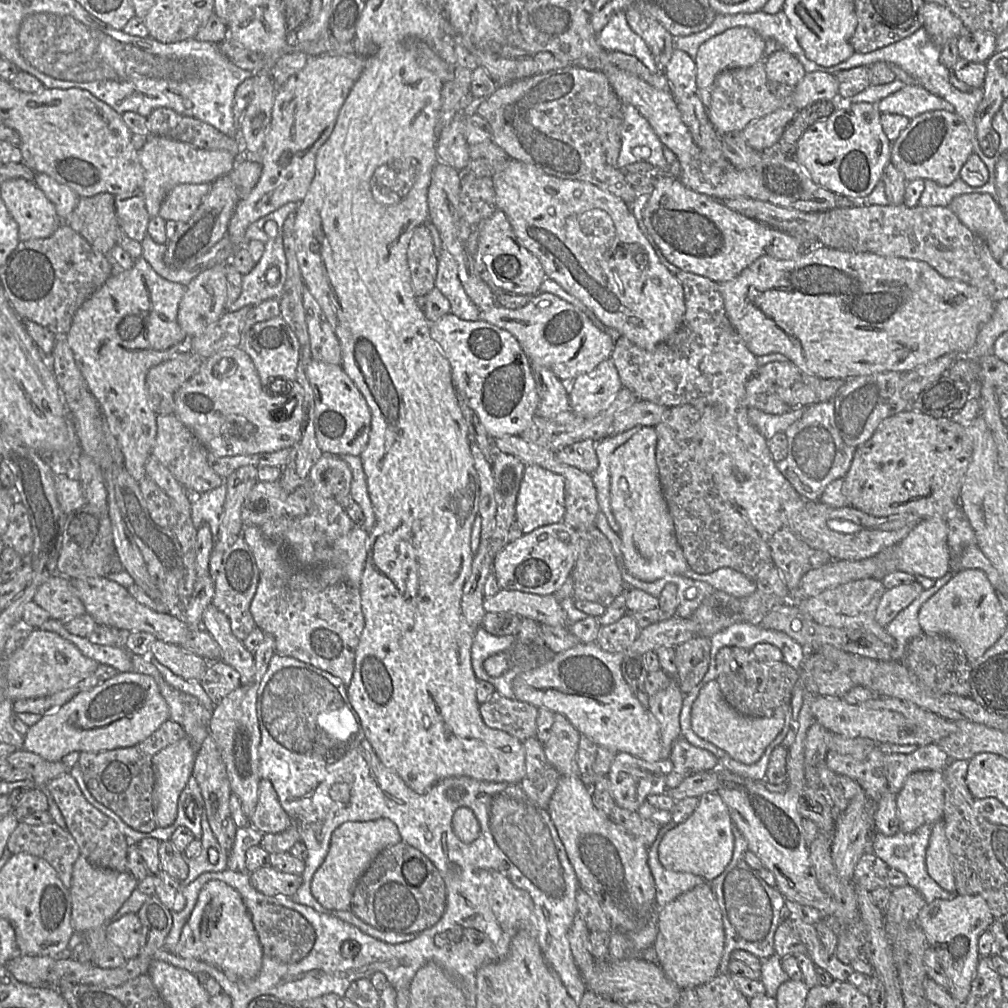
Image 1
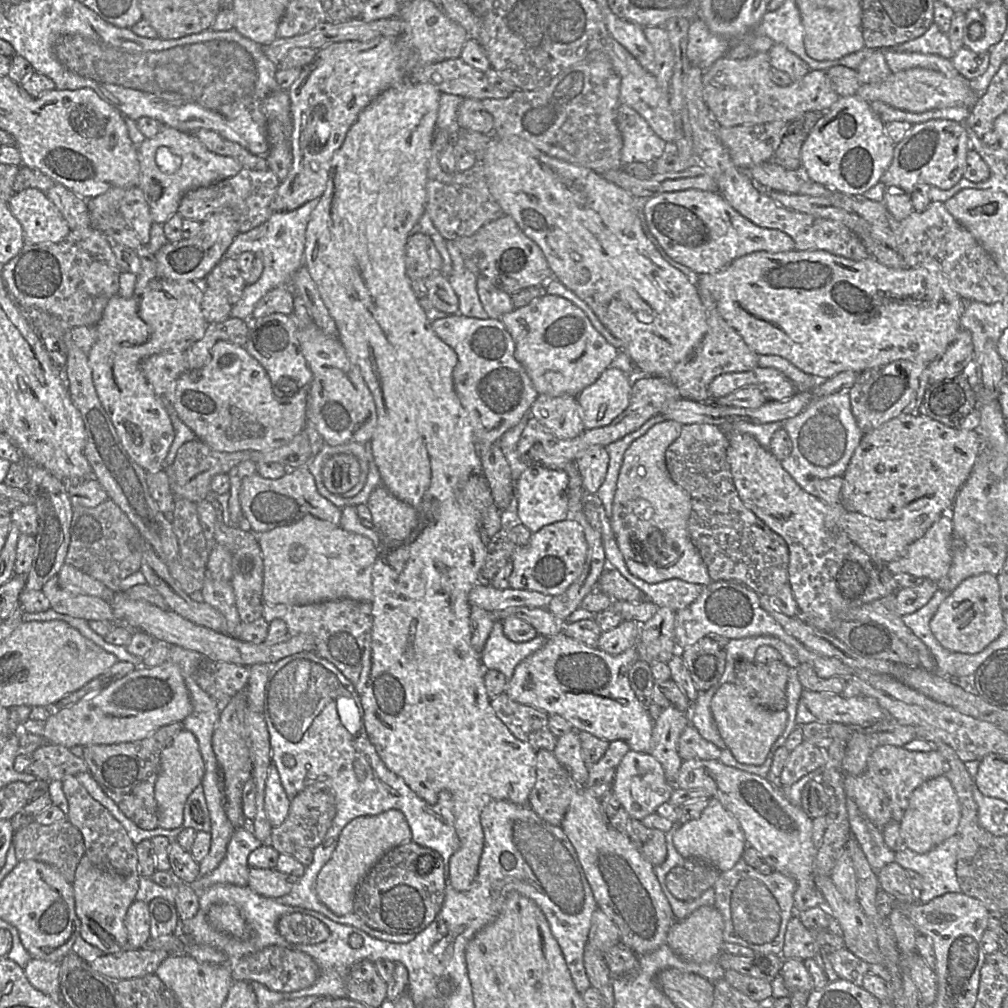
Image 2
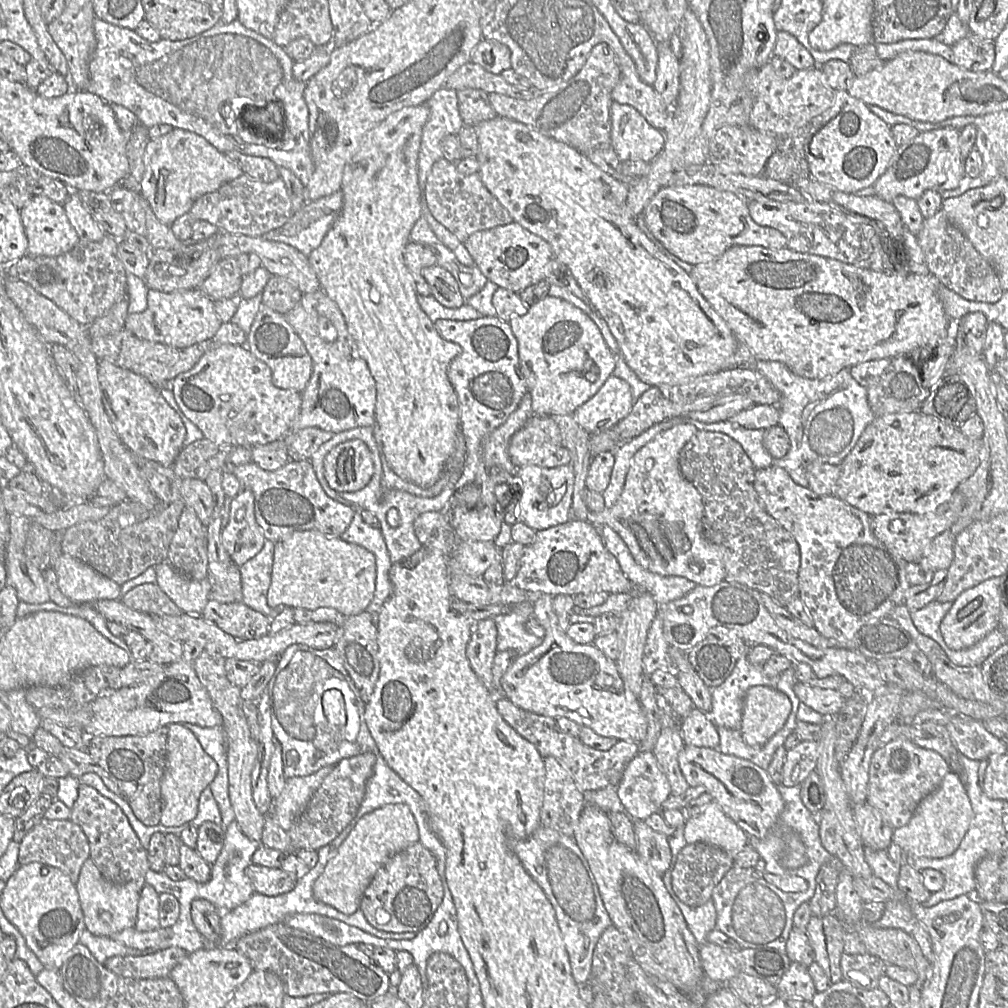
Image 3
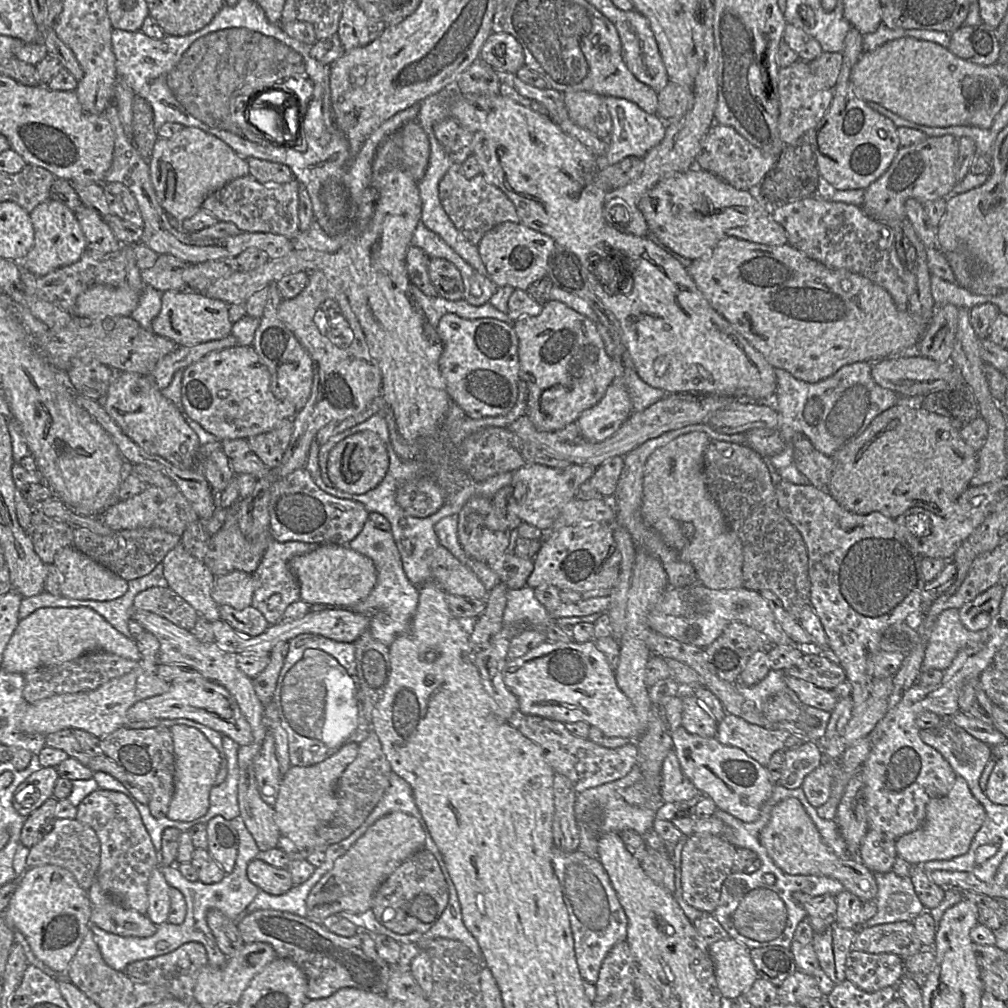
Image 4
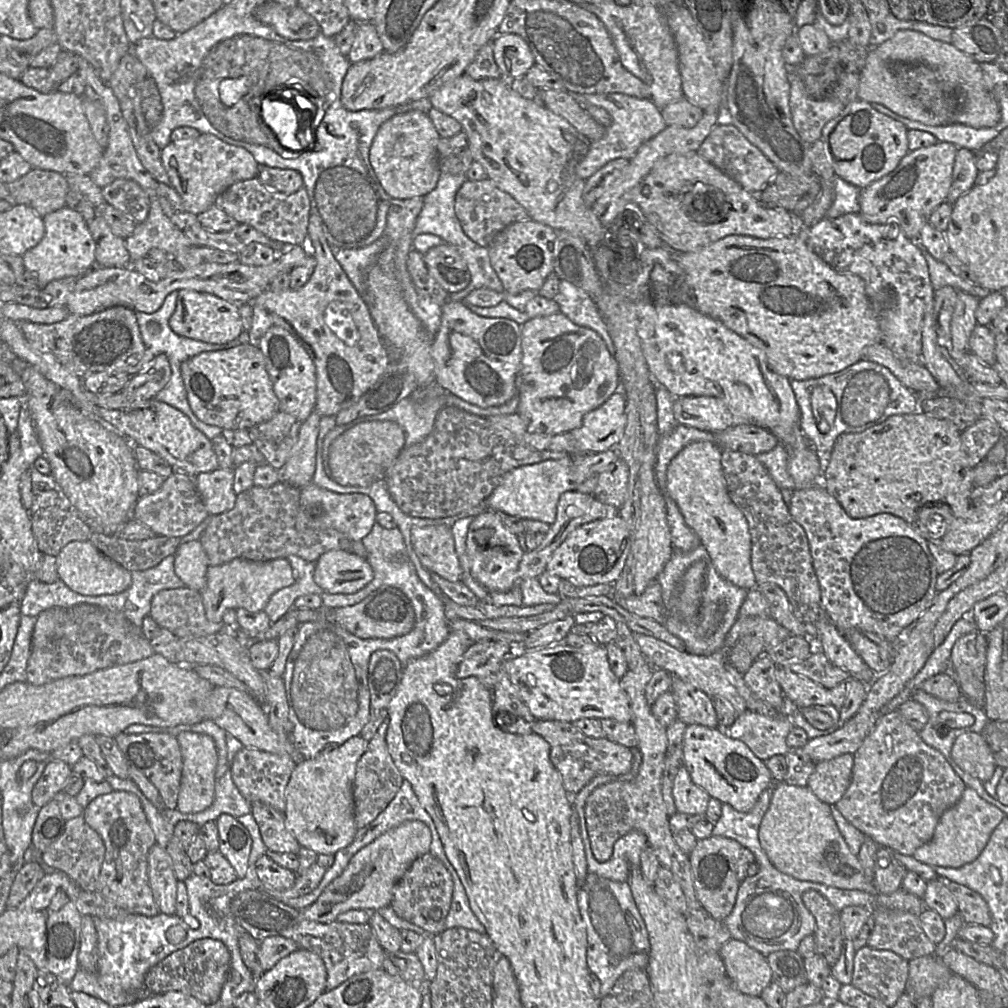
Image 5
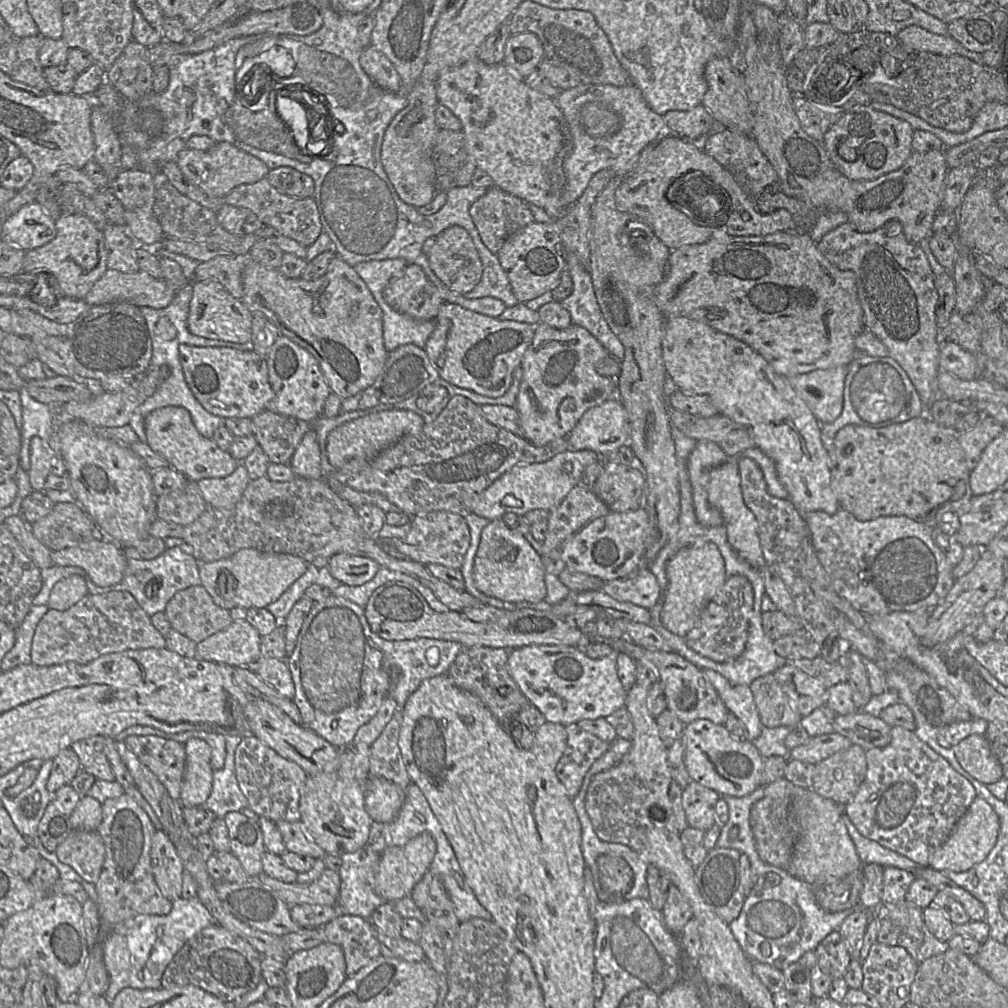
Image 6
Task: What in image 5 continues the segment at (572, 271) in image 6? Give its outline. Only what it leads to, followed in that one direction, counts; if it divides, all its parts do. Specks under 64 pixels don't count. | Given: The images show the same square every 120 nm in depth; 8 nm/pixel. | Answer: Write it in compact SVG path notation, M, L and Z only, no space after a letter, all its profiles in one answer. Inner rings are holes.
M560 281L558 293L553 299L562 314L576 325L594 330L603 339L610 354L615 355L615 347L605 321L586 292L567 281Z

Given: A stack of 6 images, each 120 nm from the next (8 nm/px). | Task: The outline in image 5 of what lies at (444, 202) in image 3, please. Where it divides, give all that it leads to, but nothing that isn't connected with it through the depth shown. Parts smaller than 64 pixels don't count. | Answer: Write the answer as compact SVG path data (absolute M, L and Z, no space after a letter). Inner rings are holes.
M488 178L480 181L466 179L455 195L454 211L466 236L486 248L504 228L529 219L526 210L508 193L498 189Z

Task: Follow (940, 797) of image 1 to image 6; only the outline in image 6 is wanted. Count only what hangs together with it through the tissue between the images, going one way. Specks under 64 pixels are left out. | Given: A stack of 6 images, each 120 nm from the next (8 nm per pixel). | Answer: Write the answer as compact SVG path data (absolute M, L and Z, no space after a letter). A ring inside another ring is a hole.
M976 796L953 827L946 841L929 858L929 867L938 870L964 872L984 860L994 847L1000 828L999 817L983 798Z

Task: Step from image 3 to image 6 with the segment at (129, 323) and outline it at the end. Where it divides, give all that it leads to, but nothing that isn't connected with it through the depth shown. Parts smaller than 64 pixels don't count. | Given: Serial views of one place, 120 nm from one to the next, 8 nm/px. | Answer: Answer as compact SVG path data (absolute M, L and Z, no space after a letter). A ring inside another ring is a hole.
M207 279L193 283L187 326L196 336L207 339L246 343L252 338L253 313L242 300L233 297L217 280Z

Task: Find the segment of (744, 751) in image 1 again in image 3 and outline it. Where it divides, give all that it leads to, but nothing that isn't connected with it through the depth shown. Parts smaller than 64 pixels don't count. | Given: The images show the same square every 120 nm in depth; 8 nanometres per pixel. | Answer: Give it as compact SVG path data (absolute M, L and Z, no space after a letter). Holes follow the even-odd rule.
M767 686L751 687L744 698L739 729L744 742L752 747L763 746L784 727L791 708L783 692Z

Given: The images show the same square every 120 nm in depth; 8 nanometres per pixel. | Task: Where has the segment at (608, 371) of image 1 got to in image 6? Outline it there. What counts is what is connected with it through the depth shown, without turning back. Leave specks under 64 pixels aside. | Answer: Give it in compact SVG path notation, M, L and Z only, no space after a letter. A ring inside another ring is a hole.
M609 399L587 410L569 433L567 440L572 450L591 450L602 457L627 445L630 440L630 422L622 402L618 399Z

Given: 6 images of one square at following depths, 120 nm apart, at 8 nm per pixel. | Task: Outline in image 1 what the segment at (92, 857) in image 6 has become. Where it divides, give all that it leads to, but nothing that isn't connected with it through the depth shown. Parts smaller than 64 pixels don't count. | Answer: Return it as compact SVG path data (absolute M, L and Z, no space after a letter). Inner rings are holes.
M53 821L42 825L19 822L6 849L12 854L28 853L44 859L55 869L64 886L71 888L73 867L80 850L67 829Z

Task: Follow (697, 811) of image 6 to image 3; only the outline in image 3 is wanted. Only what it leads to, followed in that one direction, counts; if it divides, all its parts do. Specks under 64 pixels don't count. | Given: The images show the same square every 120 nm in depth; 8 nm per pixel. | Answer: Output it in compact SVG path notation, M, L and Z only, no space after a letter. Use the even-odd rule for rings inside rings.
M672 726L662 729L652 750L661 770L669 781L671 795L683 794L690 788L678 762L679 753L684 746L679 726Z

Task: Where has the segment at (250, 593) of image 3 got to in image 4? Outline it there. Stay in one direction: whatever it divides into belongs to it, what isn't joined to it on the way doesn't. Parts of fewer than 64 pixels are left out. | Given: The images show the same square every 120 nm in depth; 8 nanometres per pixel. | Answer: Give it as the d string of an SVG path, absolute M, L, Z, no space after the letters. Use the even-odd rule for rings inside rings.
M273 540L267 547L257 569L252 573L257 581L257 588L252 597L251 606L260 611L270 625L276 624L282 619L287 607L295 601L300 600L300 585L297 578L290 572L288 562L294 556L304 555L312 552L321 544L302 541L278 542ZM275 593L281 595L282 600L277 608L269 609L268 599Z

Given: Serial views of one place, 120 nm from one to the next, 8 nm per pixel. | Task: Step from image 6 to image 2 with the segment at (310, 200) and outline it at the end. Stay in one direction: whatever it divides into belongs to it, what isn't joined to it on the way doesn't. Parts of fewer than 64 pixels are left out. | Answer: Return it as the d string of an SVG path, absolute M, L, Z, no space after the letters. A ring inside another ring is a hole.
M242 168L231 178L187 192L181 199L177 213L184 219L203 222L211 214L229 208L238 214L238 232L246 233L259 227L272 216L274 212L270 204L276 196L280 182L270 169L254 171Z

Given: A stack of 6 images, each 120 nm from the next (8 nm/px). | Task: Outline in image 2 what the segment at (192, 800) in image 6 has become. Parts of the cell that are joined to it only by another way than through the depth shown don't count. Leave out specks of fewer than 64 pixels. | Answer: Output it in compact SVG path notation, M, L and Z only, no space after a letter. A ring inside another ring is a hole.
M184 728L161 754L160 770L154 788L159 827L171 830L182 825L186 800L192 791L201 784L204 774L205 764L197 738Z

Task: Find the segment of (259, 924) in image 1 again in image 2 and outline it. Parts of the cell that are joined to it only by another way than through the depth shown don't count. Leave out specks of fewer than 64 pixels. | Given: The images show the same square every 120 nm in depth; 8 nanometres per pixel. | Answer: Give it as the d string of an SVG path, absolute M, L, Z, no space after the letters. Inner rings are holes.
M302 913L283 915L278 921L280 935L289 943L290 950L298 945L315 945L328 939L330 931L319 919Z

